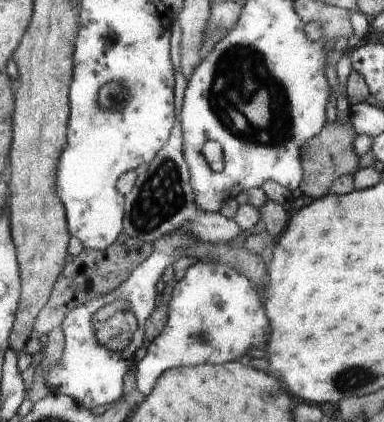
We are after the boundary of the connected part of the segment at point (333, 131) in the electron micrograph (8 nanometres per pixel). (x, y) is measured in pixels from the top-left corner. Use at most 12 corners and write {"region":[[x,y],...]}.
{"region":[[349,120],[323,126],[301,148],[300,187],[313,200],[358,171]]}

